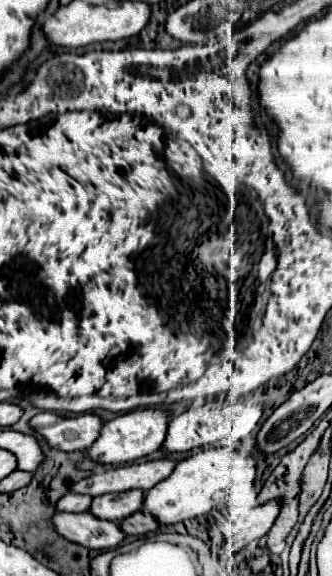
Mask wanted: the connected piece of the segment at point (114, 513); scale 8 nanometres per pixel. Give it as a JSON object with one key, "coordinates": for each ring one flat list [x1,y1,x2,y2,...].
{"coordinates":[[123,491,119,495,101,495,91,501,89,511,97,519,119,523,125,517,129,517,131,513,141,509,143,495,145,495,145,491]]}

